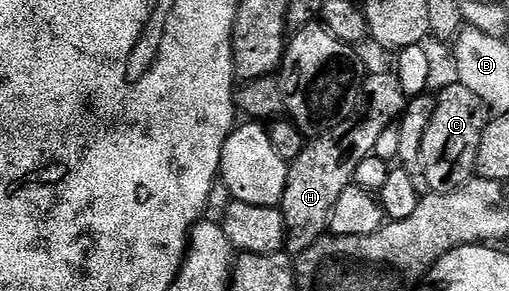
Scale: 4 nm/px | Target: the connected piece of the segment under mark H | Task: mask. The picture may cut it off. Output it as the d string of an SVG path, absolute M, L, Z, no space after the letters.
M395 73L372 74L369 78L367 75L360 84L359 106L351 116L324 134L315 135L304 145L302 156L288 167L286 188L278 207L284 213L287 253L295 256L306 252L306 248L329 233L330 216L334 204L338 204L338 196L353 185L352 177L358 172L358 164L375 155L378 136L382 136L382 132L386 132L405 110L406 95Z

